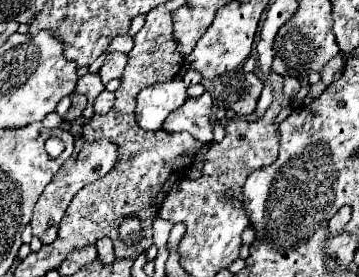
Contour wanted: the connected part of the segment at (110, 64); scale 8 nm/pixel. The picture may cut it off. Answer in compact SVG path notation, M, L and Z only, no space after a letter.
M115 51L115 53L109 53L107 59L105 59L105 65L103 65L101 71L99 71L101 81L107 85L111 79L121 77L125 63L127 63L127 55L125 55L125 53L117 53L117 51Z

